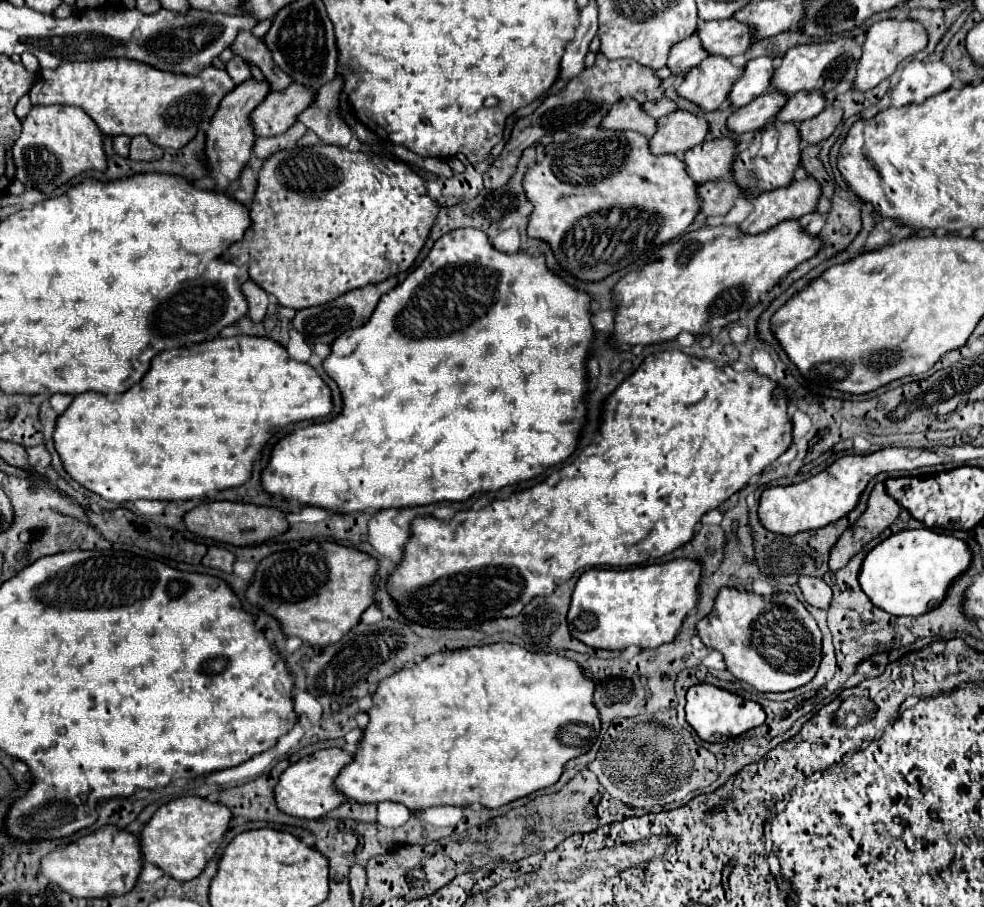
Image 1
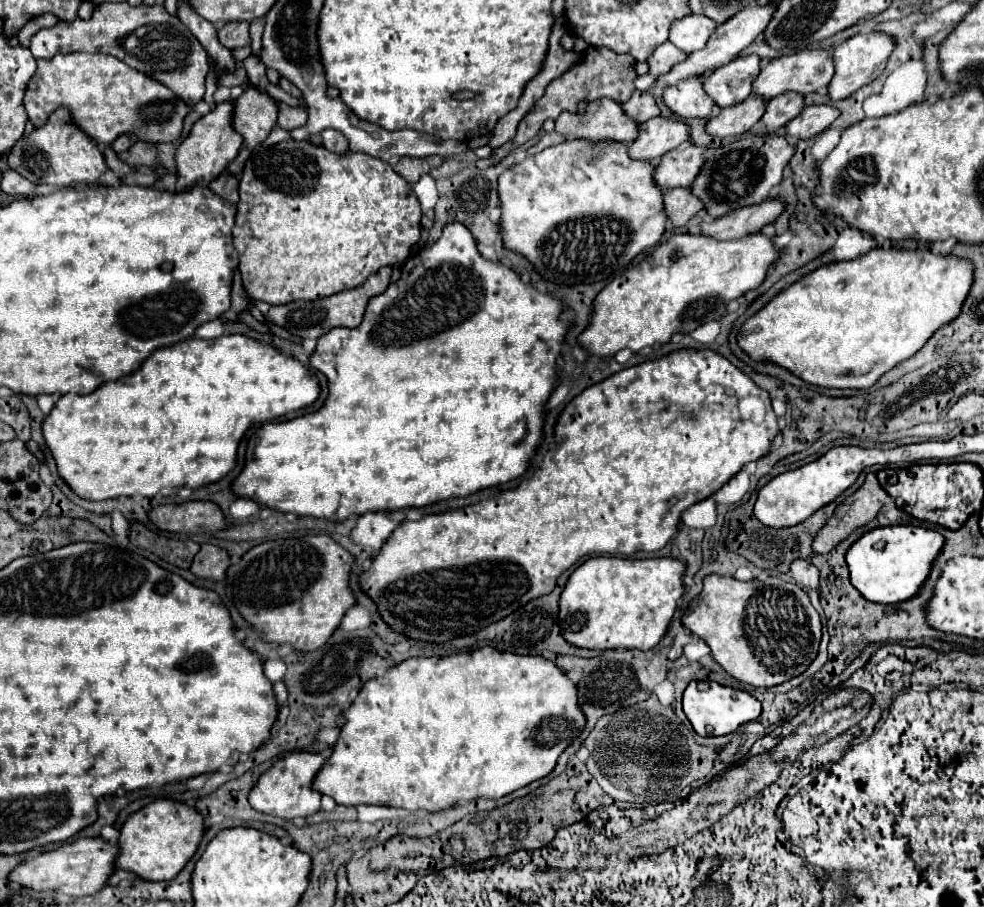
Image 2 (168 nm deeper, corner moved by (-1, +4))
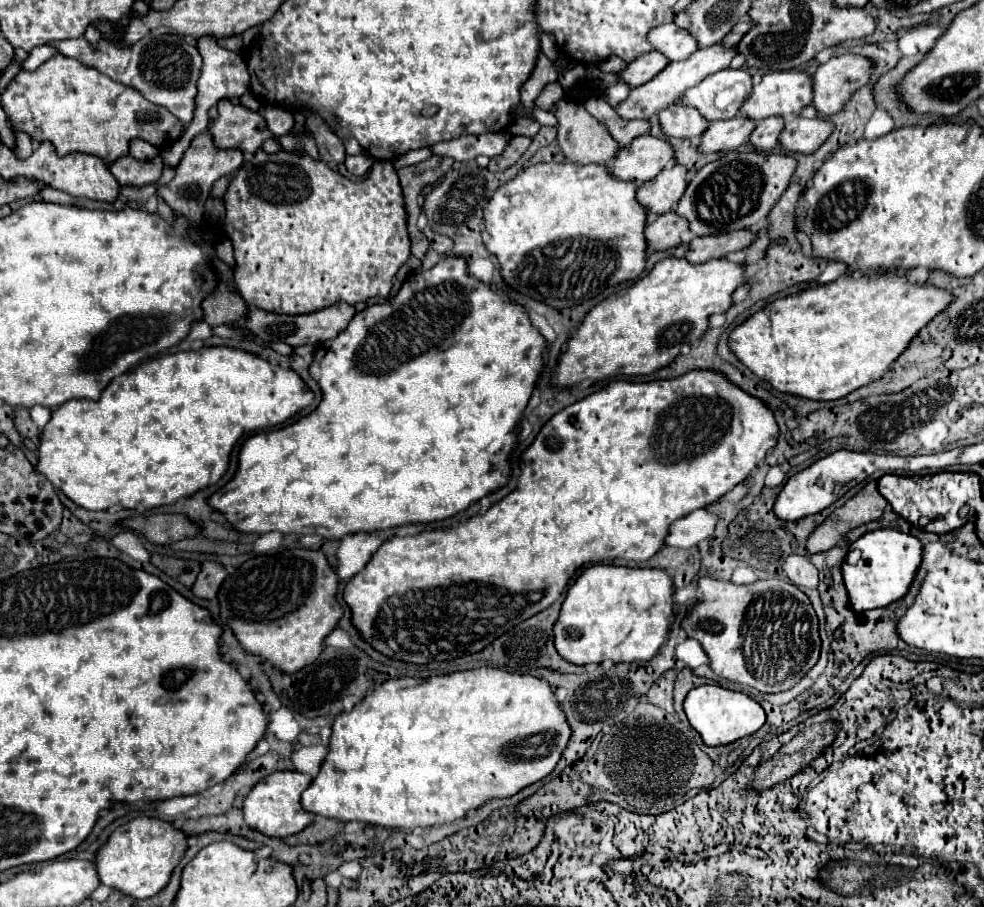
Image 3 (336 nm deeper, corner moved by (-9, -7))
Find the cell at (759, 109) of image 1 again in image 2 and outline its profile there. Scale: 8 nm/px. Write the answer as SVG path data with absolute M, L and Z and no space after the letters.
M750 95L734 107L724 107L716 117L710 117L706 123L706 133L714 137L734 137L744 135L764 113L766 101Z

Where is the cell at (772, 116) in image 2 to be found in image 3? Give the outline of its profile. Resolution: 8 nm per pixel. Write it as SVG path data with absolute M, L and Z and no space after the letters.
M780 116L760 120L750 136L750 142L756 146L756 150L768 152L774 146L778 146L778 136L782 132L782 124L784 124L784 118L780 118Z

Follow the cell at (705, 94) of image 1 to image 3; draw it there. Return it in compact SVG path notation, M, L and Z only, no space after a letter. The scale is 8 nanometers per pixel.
M672 104L660 112L660 124L666 138L694 138L702 136L710 122L696 108Z

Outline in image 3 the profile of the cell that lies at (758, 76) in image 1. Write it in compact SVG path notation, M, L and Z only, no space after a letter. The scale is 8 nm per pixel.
M722 70L708 76L702 84L690 88L680 102L694 106L710 122L730 120L740 114L742 104L752 92L752 76L746 70Z

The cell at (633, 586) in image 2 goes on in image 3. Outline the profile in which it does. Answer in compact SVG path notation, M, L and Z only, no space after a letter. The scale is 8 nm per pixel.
M596 564L586 568L578 580L570 586L566 600L562 604L560 610L560 618L554 624L554 646L560 652L560 656L572 664L600 664L604 660L612 660L612 662L638 662L638 660L652 660L656 656L656 652L660 650L660 646L666 642L668 632L670 632L670 618L674 616L674 582L672 578L660 570L660 568L626 568L626 566L606 566L606 564Z

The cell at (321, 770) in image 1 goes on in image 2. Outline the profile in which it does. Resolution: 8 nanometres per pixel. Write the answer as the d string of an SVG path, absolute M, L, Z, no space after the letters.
M290 753L284 759L278 759L268 771L260 775L256 785L252 787L248 801L250 805L266 815L274 815L280 819L296 819L296 817L308 817L320 809L320 795L310 789L310 781L314 773L322 767L324 757L318 753Z

